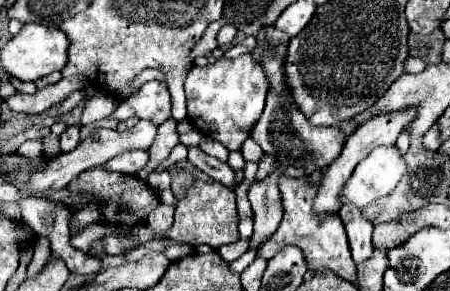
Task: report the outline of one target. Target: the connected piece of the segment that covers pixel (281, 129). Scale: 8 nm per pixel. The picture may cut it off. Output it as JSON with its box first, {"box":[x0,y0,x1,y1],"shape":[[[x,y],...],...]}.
{"box":[252,27,346,175],"shape":[[[266,27],[268,31],[268,47],[258,53],[258,61],[262,61],[264,71],[270,79],[270,91],[266,97],[266,107],[258,123],[252,127],[252,139],[262,147],[264,153],[272,155],[278,163],[298,167],[304,175],[312,175],[316,171],[326,173],[326,169],[340,157],[346,137],[338,127],[314,127],[310,121],[296,109],[292,95],[288,95],[288,87],[284,85],[284,53],[290,37],[280,33],[276,27]]]}

